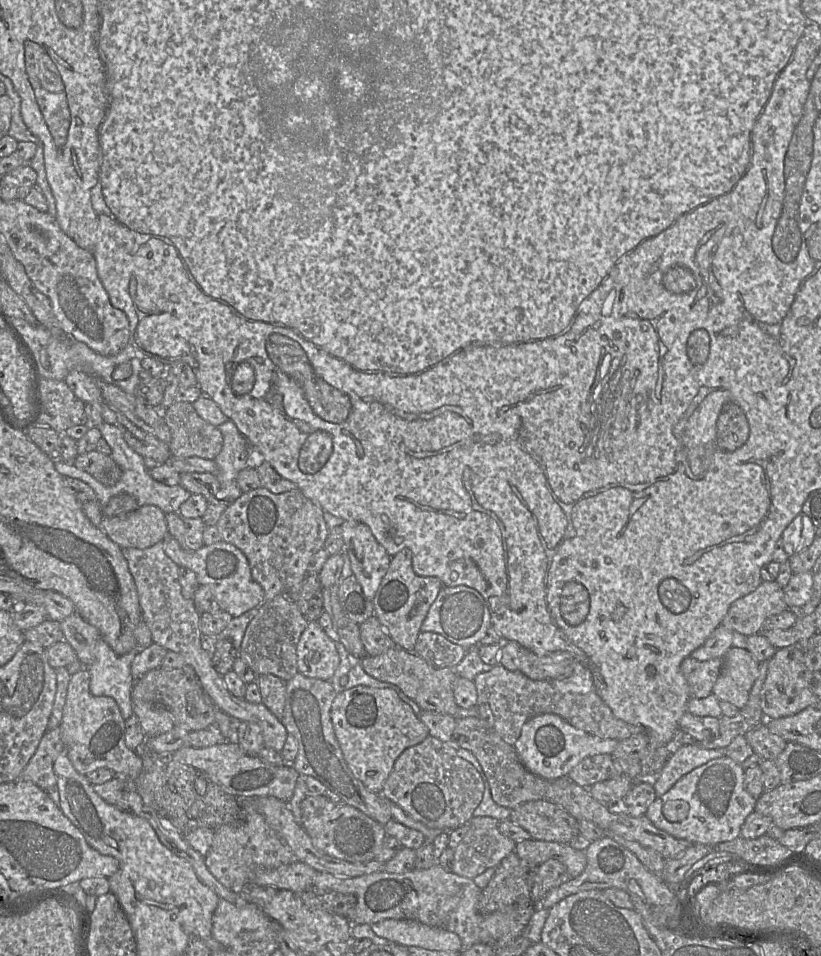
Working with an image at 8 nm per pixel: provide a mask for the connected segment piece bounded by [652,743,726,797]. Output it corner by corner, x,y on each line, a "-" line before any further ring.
673,744
673,752
664,767
652,779
656,797
665,794
681,777
693,769
726,754
726,748
706,749
699,744

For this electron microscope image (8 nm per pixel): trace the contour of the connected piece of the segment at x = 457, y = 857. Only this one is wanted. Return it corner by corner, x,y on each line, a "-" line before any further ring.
495,828
469,829
454,849
452,872
474,879
488,868
497,867
514,852
516,843

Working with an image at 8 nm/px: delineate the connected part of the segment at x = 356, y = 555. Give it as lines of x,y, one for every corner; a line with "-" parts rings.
345,520
341,525
344,552
349,556
353,575
362,591
373,602
391,562
391,556
376,540
370,528
359,521

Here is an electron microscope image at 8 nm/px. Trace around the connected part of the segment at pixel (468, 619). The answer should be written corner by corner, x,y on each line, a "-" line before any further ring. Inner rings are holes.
460,585
455,587
443,586
435,601
429,608
421,631
435,632
442,635
452,643
468,650
480,646
480,641
491,626
490,611
481,594
475,589

